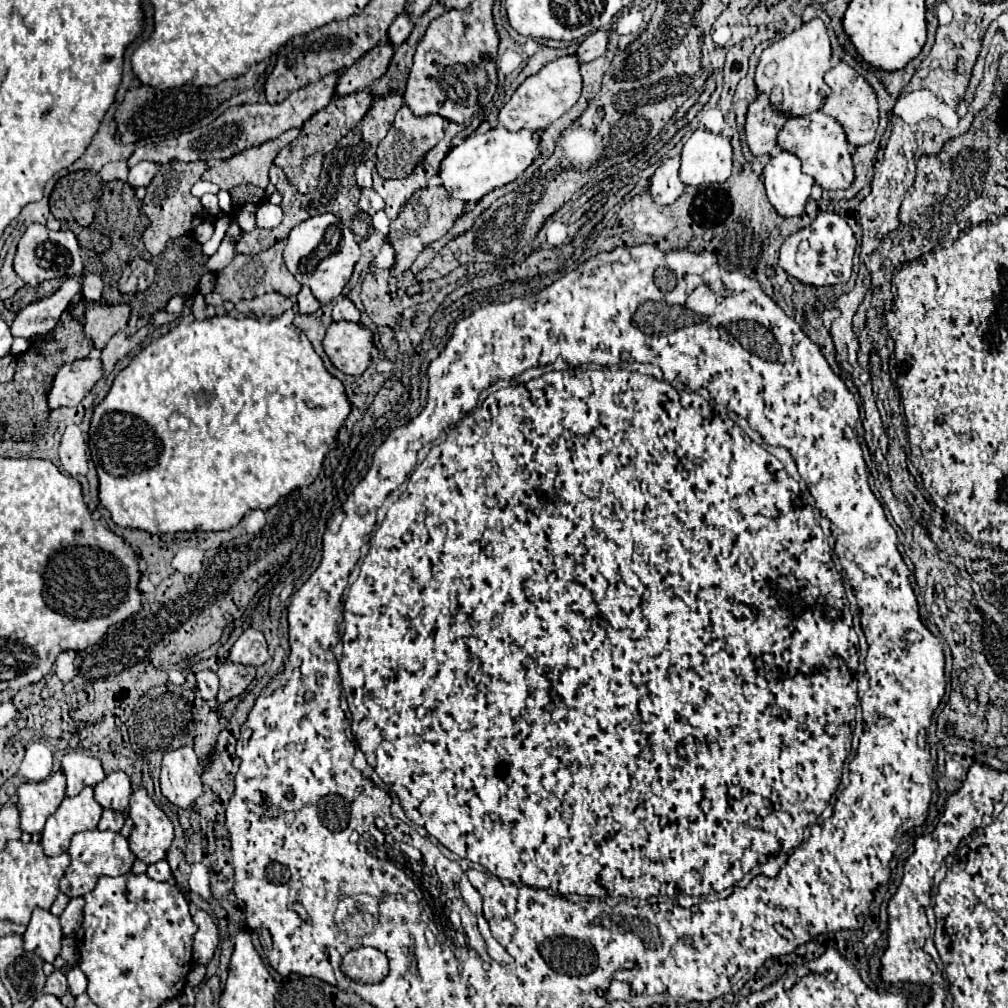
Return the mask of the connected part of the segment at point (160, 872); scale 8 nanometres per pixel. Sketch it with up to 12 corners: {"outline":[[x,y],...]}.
{"outline":[[168,861],[148,865],[146,875],[154,881],[170,881]]}

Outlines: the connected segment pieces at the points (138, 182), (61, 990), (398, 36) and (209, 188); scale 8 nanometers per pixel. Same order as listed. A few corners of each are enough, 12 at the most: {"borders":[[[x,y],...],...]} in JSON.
{"borders":[[[140,161],[130,169],[132,189],[146,187],[156,175],[156,165]],[[62,971],[46,979],[44,993],[60,999],[66,991],[66,975]],[[404,17],[394,19],[388,29],[388,41],[394,47],[408,39],[414,23]],[[197,181],[191,193],[200,198],[218,193],[220,188],[207,181]]]}

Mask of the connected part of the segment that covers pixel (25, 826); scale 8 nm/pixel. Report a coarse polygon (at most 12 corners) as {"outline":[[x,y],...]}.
{"outline":[[56,771],[18,787],[22,831],[34,835],[56,813],[66,777]]}

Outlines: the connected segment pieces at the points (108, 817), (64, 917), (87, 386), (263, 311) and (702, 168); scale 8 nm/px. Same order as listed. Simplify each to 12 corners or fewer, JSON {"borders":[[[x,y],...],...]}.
{"borders":[[[106,809],[98,823],[100,831],[120,831],[124,815]],[[84,897],[70,899],[60,915],[64,935],[82,925]],[[100,359],[62,365],[50,409],[78,405],[102,377]],[[280,293],[248,301],[256,317],[278,317],[294,303]],[[698,129],[682,147],[680,181],[724,183],[732,171],[726,137]]]}

